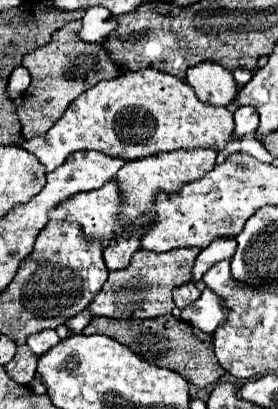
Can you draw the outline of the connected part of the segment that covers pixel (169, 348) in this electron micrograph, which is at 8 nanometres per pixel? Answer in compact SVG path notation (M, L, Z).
M158 316L158 318L150 318L150 320L112 320L112 318L92 318L88 322L88 326L84 328L82 334L104 334L104 336L110 336L126 346L130 346L136 354L140 354L144 360L148 360L150 364L156 364L156 366L162 366L162 368L168 368L168 370L174 370L174 372L180 372L186 380L190 380L194 386L198 388L204 388L208 384L216 384L222 376L224 376L224 368L216 362L216 356L214 356L214 344L210 340L200 340L194 332L192 332L192 326L186 324L184 320L180 318L174 318L174 316Z

